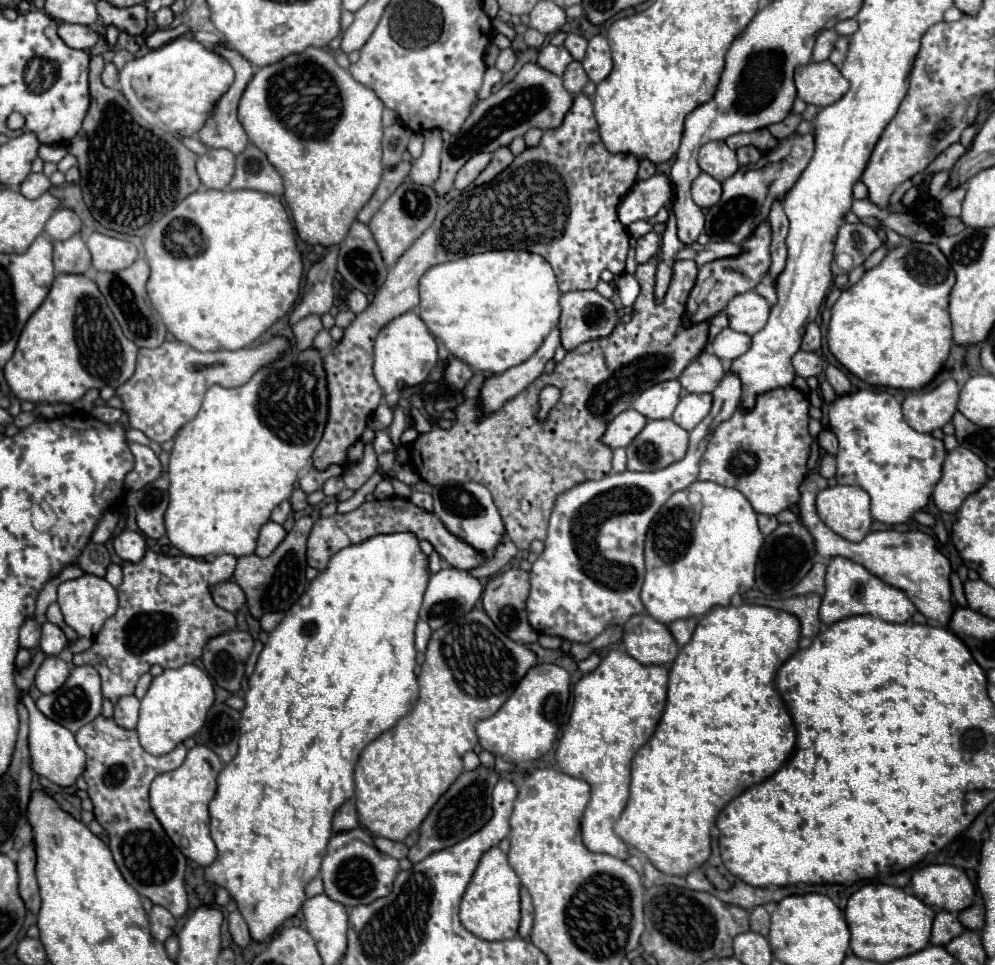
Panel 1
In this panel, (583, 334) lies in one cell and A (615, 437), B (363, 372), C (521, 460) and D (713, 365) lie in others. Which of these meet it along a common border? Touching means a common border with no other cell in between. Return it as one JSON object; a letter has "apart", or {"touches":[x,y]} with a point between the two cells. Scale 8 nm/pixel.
{"A":"apart","B":{"touches":[578,290]},"C":{"touches":[595,339]},"D":"apart"}

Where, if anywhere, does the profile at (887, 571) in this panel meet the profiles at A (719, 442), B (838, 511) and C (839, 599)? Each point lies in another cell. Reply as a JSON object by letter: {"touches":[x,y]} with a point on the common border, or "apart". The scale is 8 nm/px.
{"A":{"touches":[800,490]},"B":{"touches":[828,526]},"C":{"touches":[878,577]}}

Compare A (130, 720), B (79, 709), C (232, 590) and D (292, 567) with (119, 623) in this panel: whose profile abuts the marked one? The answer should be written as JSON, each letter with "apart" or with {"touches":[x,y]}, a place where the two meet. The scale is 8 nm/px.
{"A":{"touches":[122,696]},"B":{"touches":[98,675]},"C":{"touches":[216,602]},"D":{"touches":[234,569]}}

